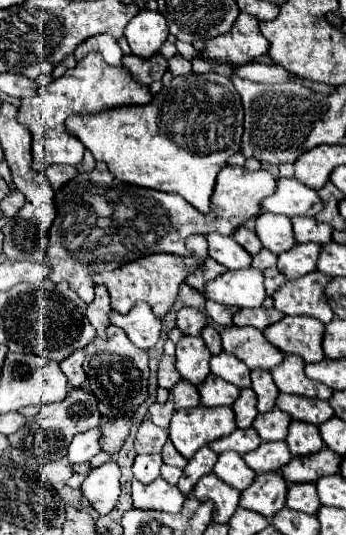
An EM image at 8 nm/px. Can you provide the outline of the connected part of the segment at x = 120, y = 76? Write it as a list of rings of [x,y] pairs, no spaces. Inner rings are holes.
[[[97,53],[83,57],[63,77],[55,79],[47,87],[39,87],[35,95],[21,99],[17,119],[31,129],[33,167],[37,171],[47,171],[47,167],[53,163],[67,163],[67,165],[81,163],[85,147],[79,143],[77,137],[73,137],[67,131],[65,127],[67,117],[75,113],[95,113],[101,109],[117,107],[117,105],[145,105],[149,101],[151,101],[149,87],[135,81],[125,67],[111,67]]]

